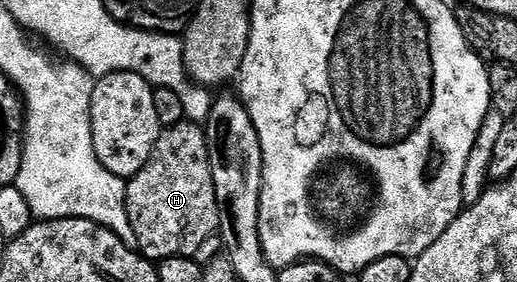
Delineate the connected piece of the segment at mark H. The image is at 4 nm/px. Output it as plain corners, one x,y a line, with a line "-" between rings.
188,120
179,126
162,129
159,140
151,152
151,160
125,187
125,207
135,232
136,249
150,262
159,264
165,258
192,258
203,242
218,233
221,213
215,192
215,180
209,167
209,142
200,125

